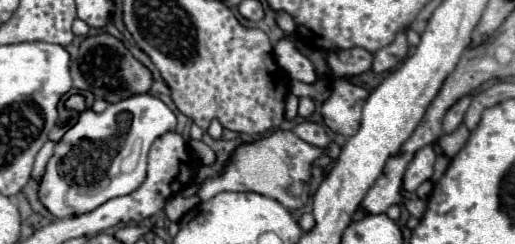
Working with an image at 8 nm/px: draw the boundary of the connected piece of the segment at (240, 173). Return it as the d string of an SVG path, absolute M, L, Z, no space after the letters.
M276 130L268 138L240 146L232 154L224 174L218 178L206 180L202 184L202 188L198 190L198 196L202 200L208 200L224 190L232 190L232 192L248 190L248 192L258 192L258 194L270 196L270 198L278 200L282 206L286 206L288 210L300 208L304 204L302 202L304 186L308 186L308 182L310 182L310 166L312 166L314 158L318 158L320 154L322 154L320 148L314 148L308 142L300 140L294 132Z

